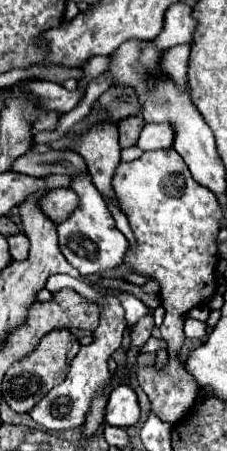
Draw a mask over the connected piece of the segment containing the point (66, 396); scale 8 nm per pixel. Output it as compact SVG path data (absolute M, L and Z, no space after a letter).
M101 291L99 295L101 295L103 303L97 303L99 309L101 309L101 317L99 317L99 327L93 331L93 343L79 349L79 353L75 355L75 359L69 365L69 373L67 373L65 381L61 385L57 385L53 391L49 391L39 401L39 405L35 405L29 411L31 419L37 421L39 425L43 425L45 429L63 431L63 429L81 427L83 421L85 421L85 413L89 411L89 403L93 399L97 385L105 383L109 379L107 359L111 357L111 353L115 349L119 349L127 321L125 321L125 309L123 309L123 305L121 305L121 301L115 293L103 293Z

